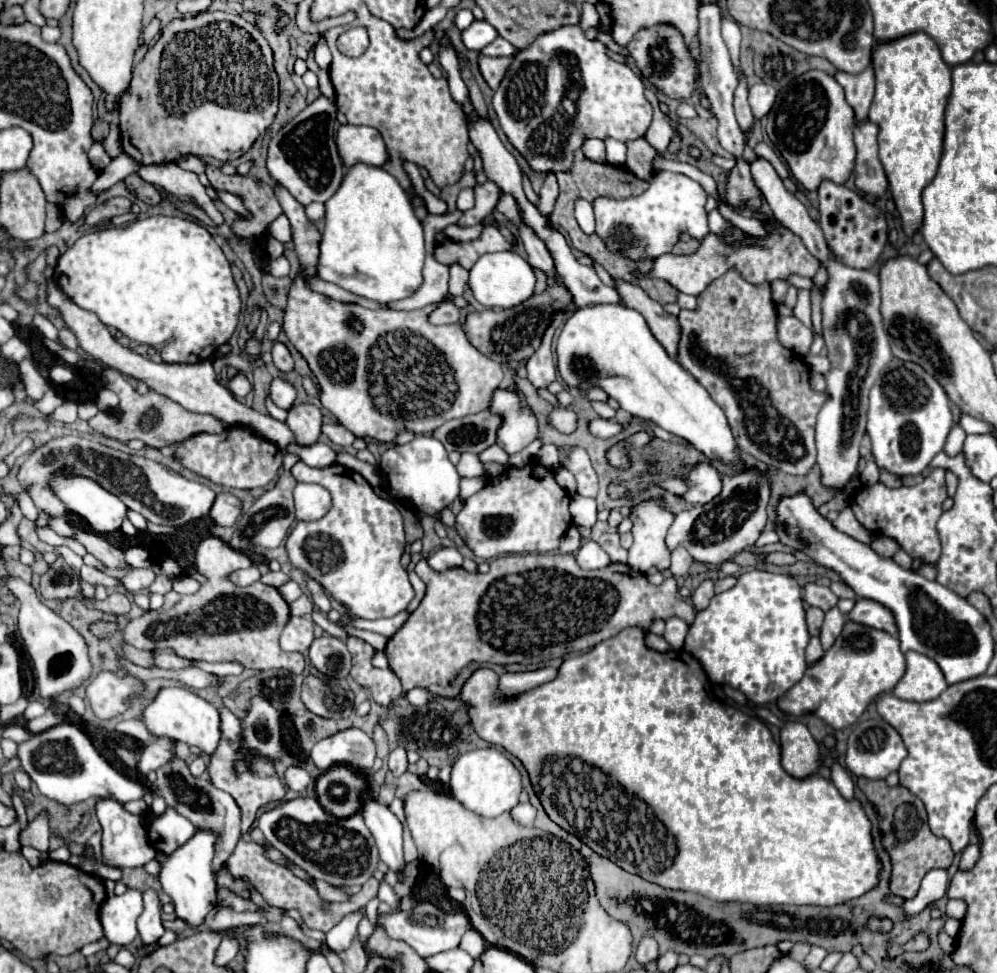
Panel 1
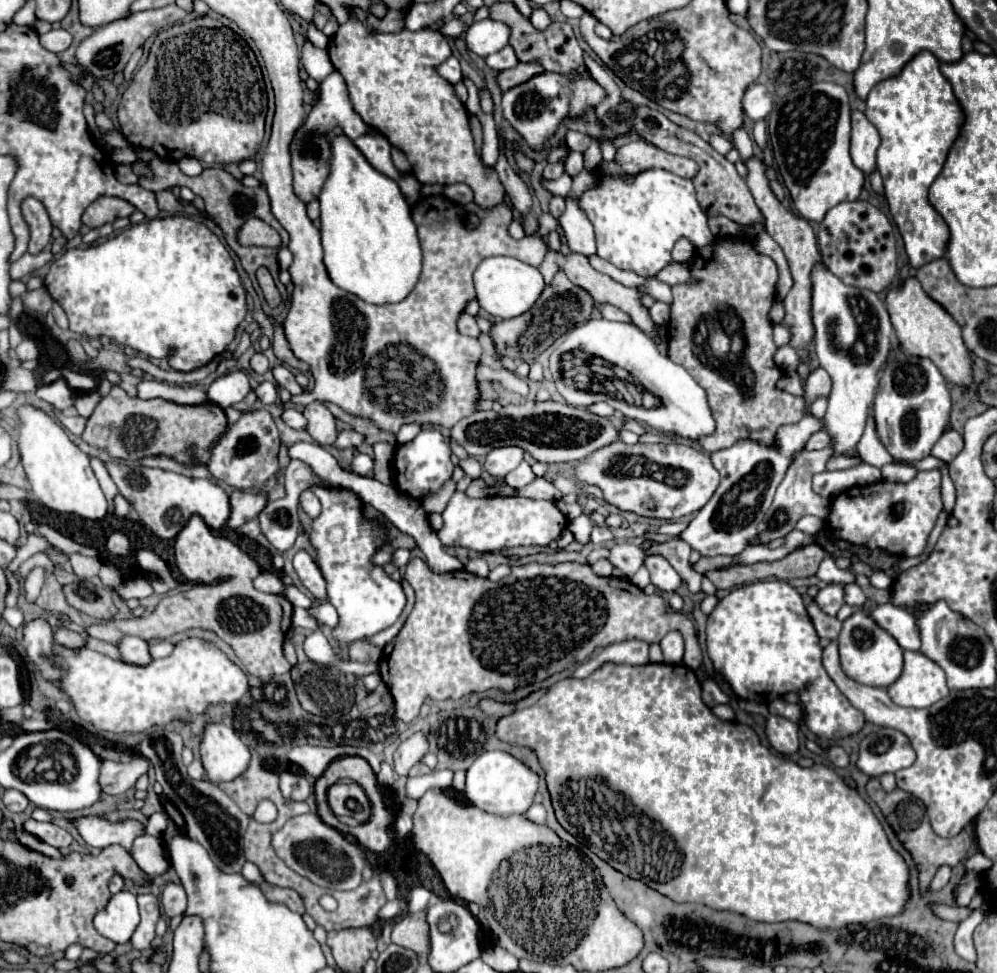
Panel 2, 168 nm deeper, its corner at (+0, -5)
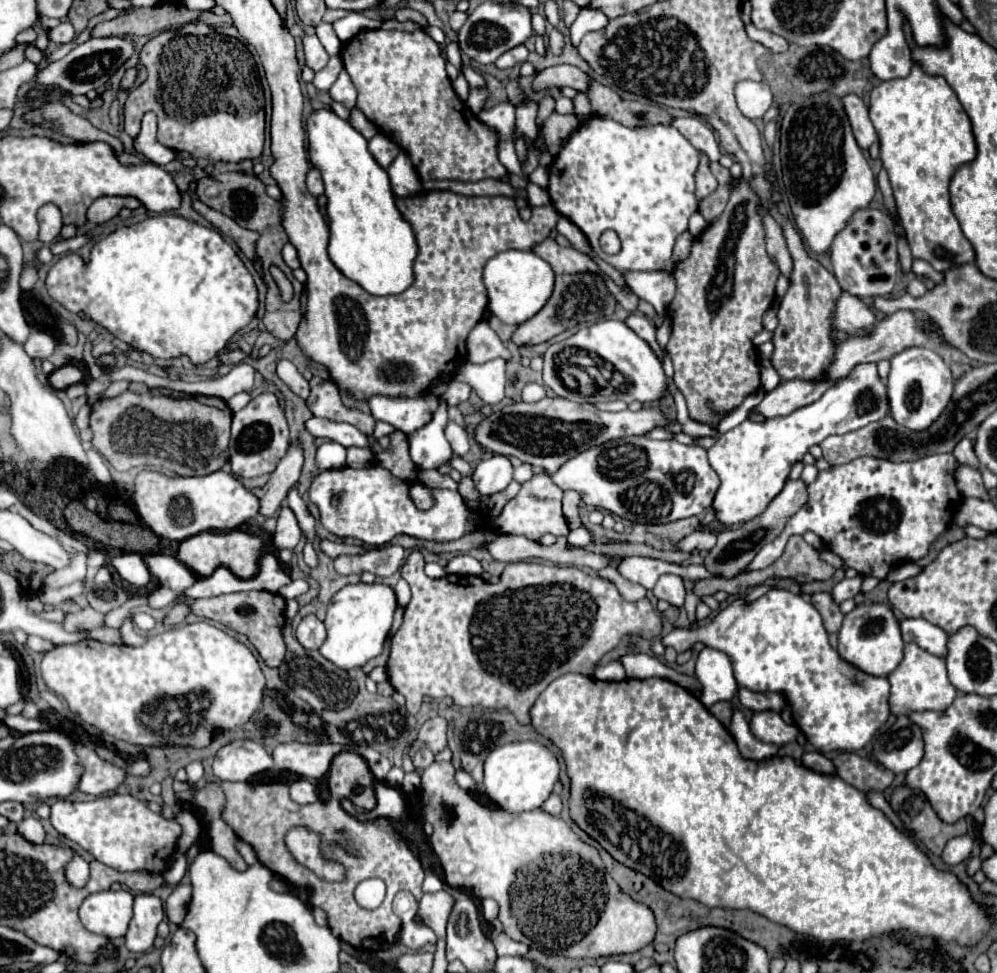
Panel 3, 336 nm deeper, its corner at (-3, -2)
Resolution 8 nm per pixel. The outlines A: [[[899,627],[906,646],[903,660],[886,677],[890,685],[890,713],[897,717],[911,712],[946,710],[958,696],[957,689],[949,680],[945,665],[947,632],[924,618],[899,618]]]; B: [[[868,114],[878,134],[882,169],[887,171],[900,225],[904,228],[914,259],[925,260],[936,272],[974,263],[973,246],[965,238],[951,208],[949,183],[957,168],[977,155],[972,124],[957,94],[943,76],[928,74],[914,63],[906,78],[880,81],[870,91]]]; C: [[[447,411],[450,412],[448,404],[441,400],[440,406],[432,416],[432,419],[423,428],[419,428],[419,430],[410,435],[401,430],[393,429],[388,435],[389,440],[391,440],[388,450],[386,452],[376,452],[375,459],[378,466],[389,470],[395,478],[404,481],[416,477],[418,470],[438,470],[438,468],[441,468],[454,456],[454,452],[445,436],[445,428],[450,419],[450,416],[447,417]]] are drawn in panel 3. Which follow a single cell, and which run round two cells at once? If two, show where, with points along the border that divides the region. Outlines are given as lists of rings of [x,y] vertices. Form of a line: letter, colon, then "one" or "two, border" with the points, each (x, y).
A: two, border (906, 644), (909, 642), (916, 643), (931, 653), (943, 657)
B: one
C: two, border (408, 435), (407, 448), (410, 460), (418, 469)

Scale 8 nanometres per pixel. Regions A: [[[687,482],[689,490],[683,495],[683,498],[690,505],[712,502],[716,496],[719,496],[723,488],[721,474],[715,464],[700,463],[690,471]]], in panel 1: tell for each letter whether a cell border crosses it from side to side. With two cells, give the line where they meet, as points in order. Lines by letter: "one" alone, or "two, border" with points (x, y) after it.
A: one

